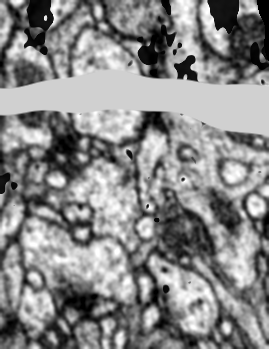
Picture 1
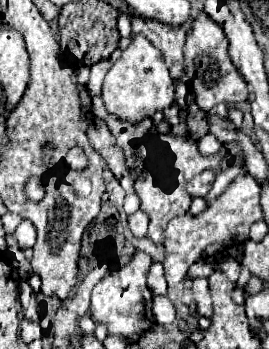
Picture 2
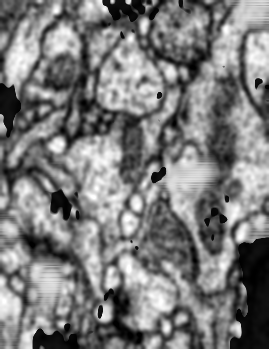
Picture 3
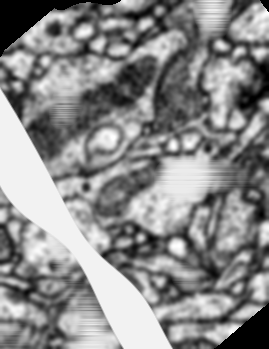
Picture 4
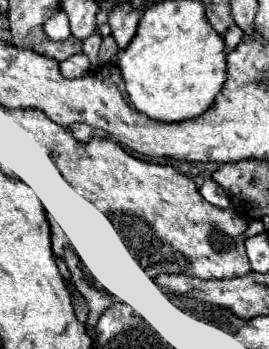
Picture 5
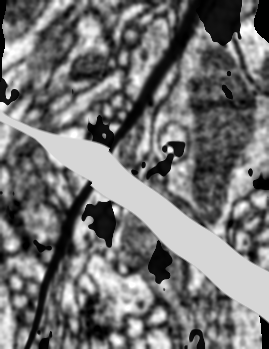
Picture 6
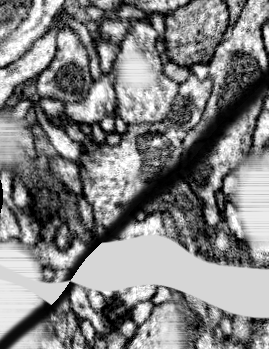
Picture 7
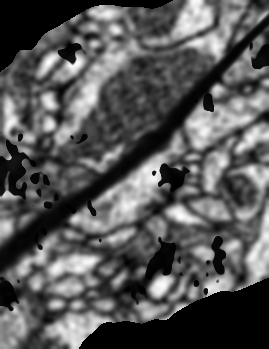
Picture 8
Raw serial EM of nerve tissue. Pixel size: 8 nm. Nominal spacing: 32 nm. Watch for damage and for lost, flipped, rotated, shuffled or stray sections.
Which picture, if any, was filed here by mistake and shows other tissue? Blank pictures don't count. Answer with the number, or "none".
5

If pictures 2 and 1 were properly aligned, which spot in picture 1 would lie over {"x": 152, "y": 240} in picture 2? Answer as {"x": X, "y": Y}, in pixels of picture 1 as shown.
{"x": 137, "y": 248}

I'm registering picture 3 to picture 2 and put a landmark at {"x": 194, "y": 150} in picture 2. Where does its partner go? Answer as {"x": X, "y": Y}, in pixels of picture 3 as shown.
{"x": 74, "y": 150}

